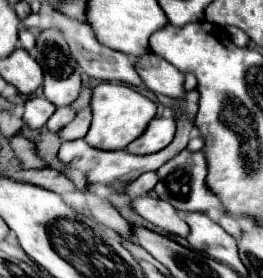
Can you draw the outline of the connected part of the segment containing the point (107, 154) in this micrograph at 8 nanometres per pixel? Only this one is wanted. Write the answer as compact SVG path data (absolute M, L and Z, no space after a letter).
M177 111L175 113L175 123L177 123L177 133L175 139L159 153L151 153L151 155L131 155L127 151L101 151L101 149L93 149L89 147L83 139L75 139L75 141L63 141L61 149L59 149L59 161L63 165L73 165L77 171L81 171L85 175L87 185L105 185L117 193L121 193L129 183L133 183L139 175L147 173L147 171L157 171L167 159L175 157L175 153L179 153L179 149L185 149L189 137L191 137L191 129L193 129L193 121L187 119L185 111Z

